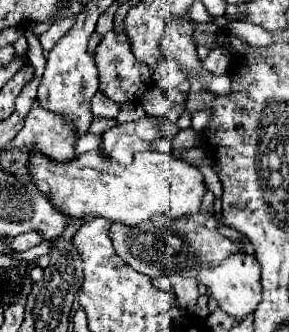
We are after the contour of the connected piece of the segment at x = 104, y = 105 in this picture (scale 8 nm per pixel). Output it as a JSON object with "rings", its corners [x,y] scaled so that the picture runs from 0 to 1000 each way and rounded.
{"rings":[[[336,274],[315,292],[315,334],[329,352],[405,352],[412,316],[384,310],[384,298],[370,298],[363,286],[349,286],[349,274]]]}

